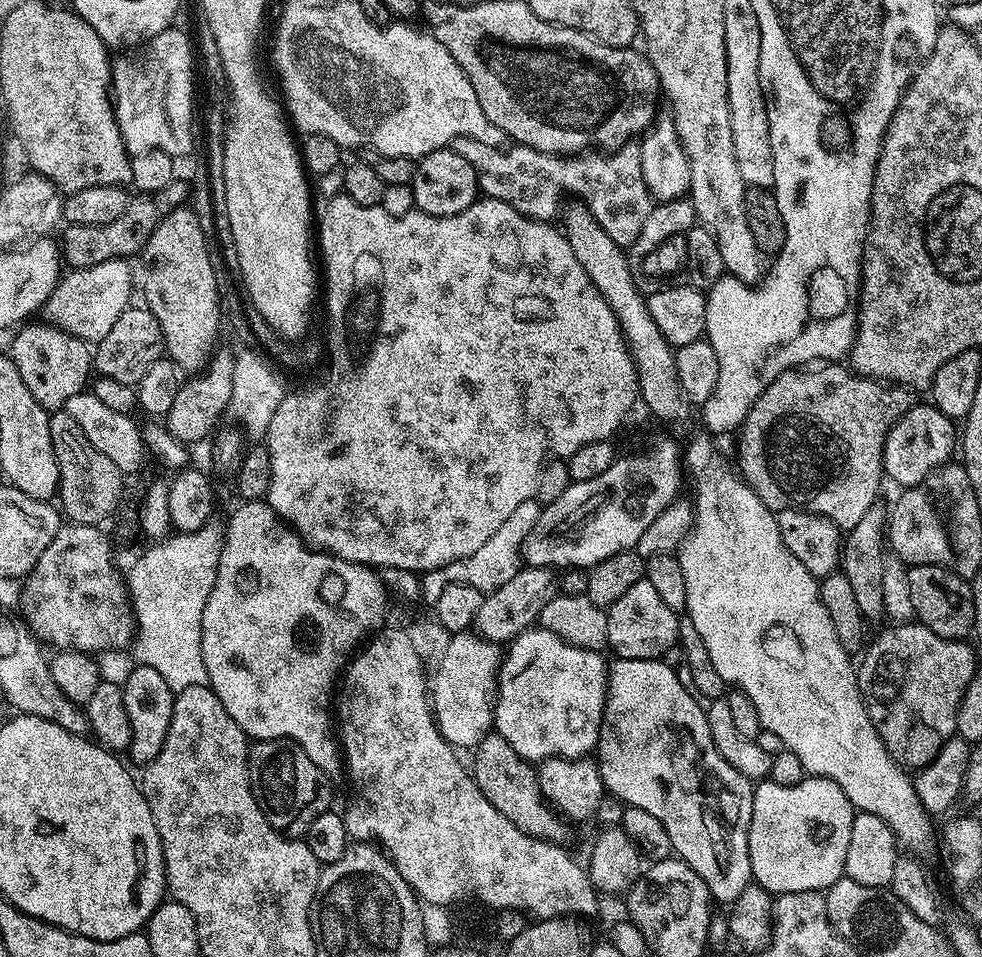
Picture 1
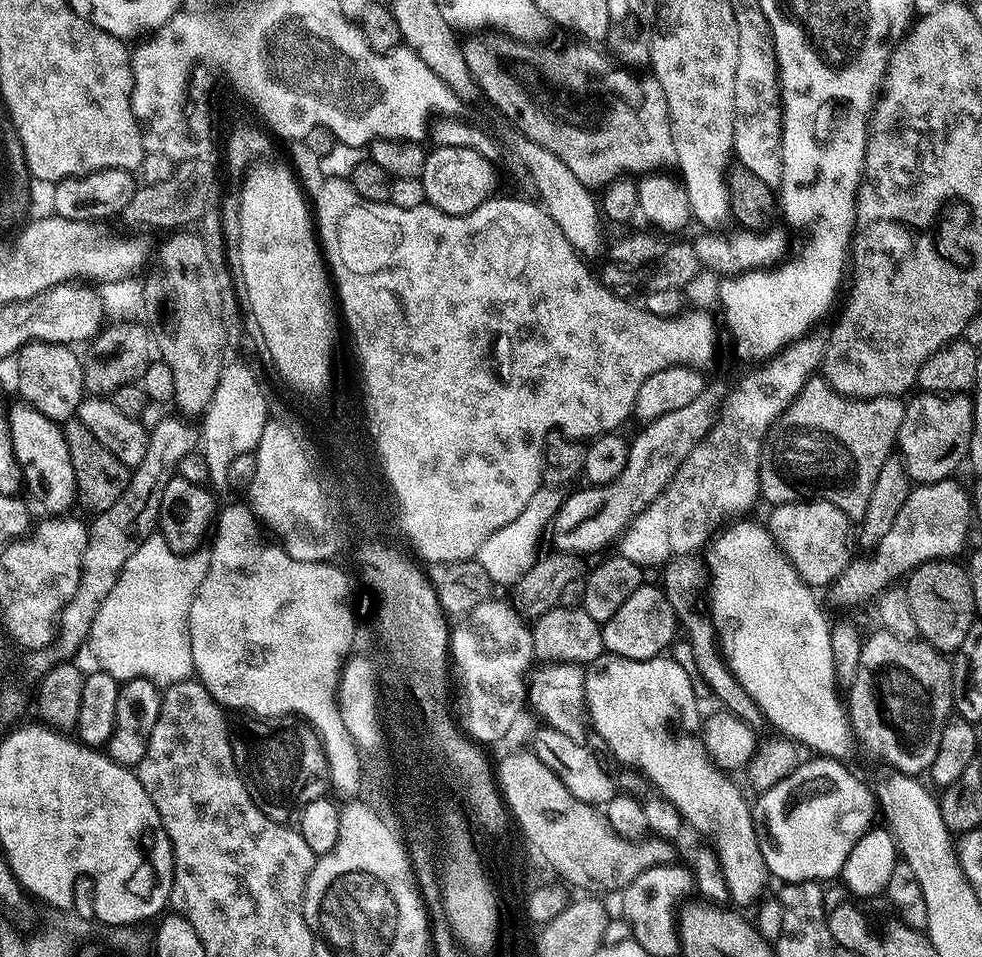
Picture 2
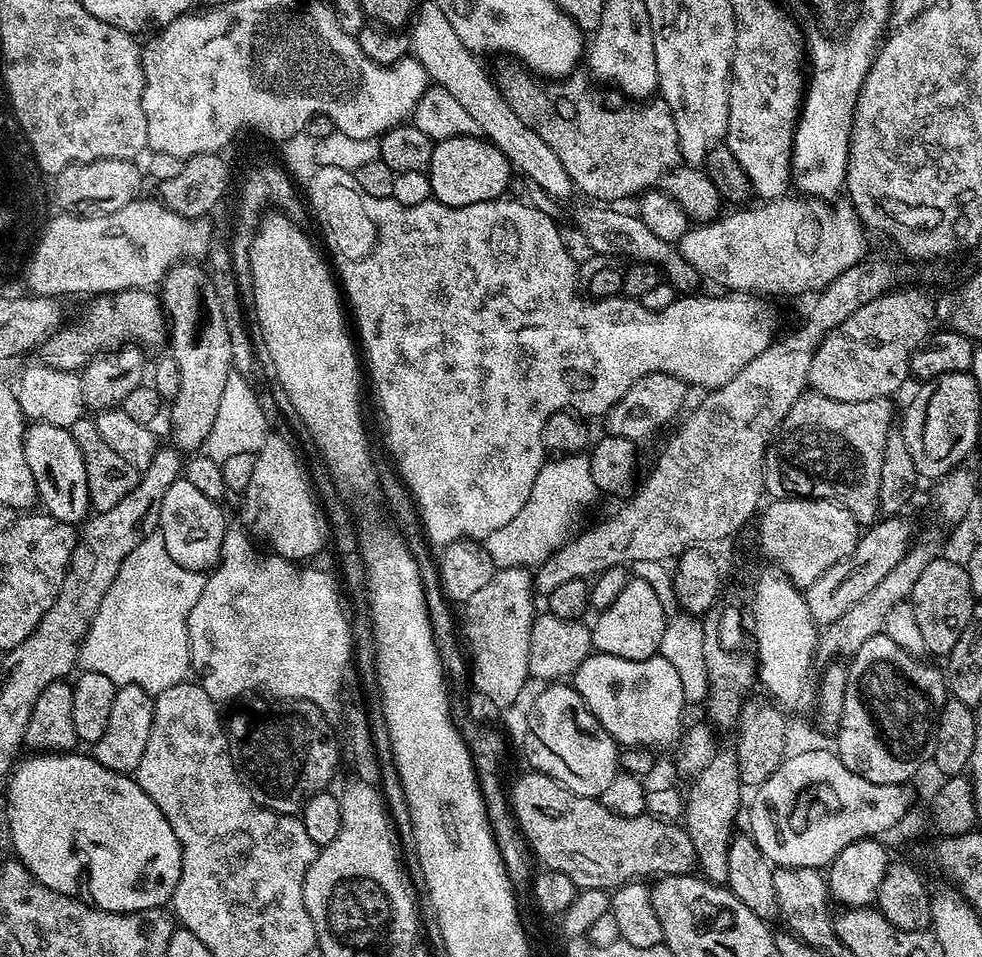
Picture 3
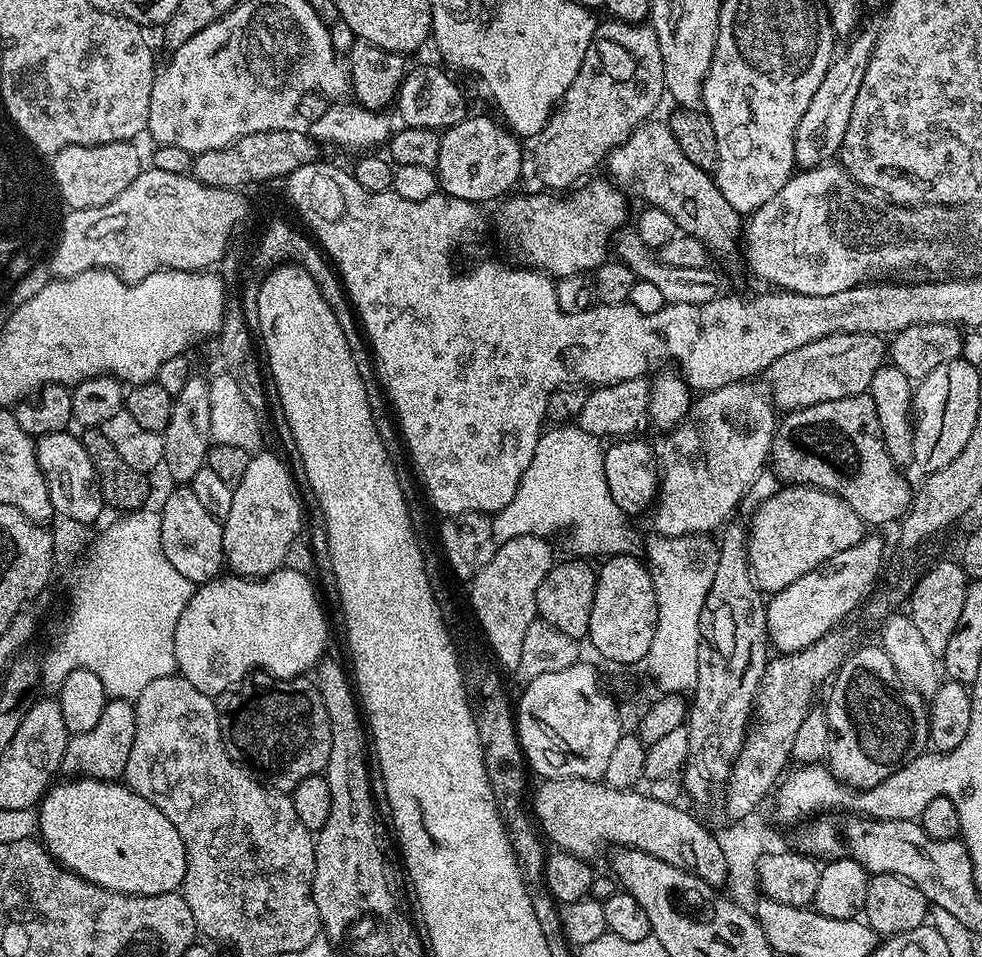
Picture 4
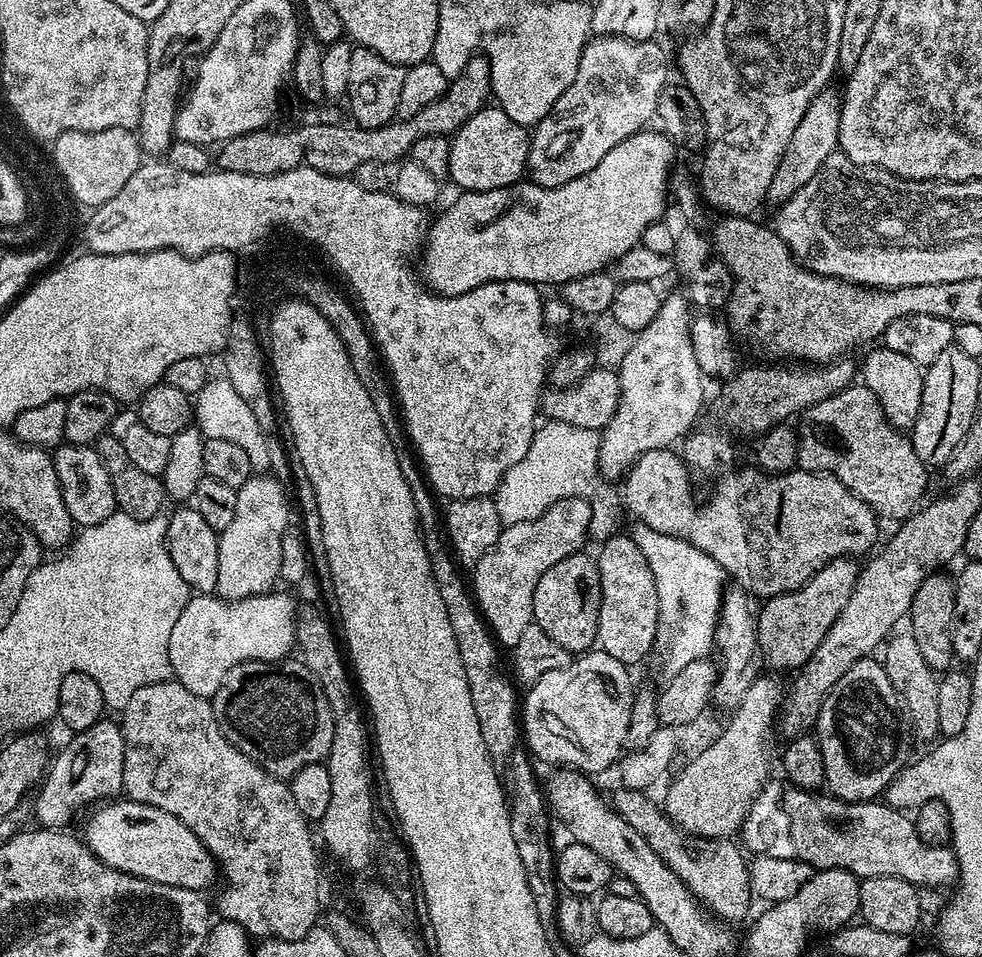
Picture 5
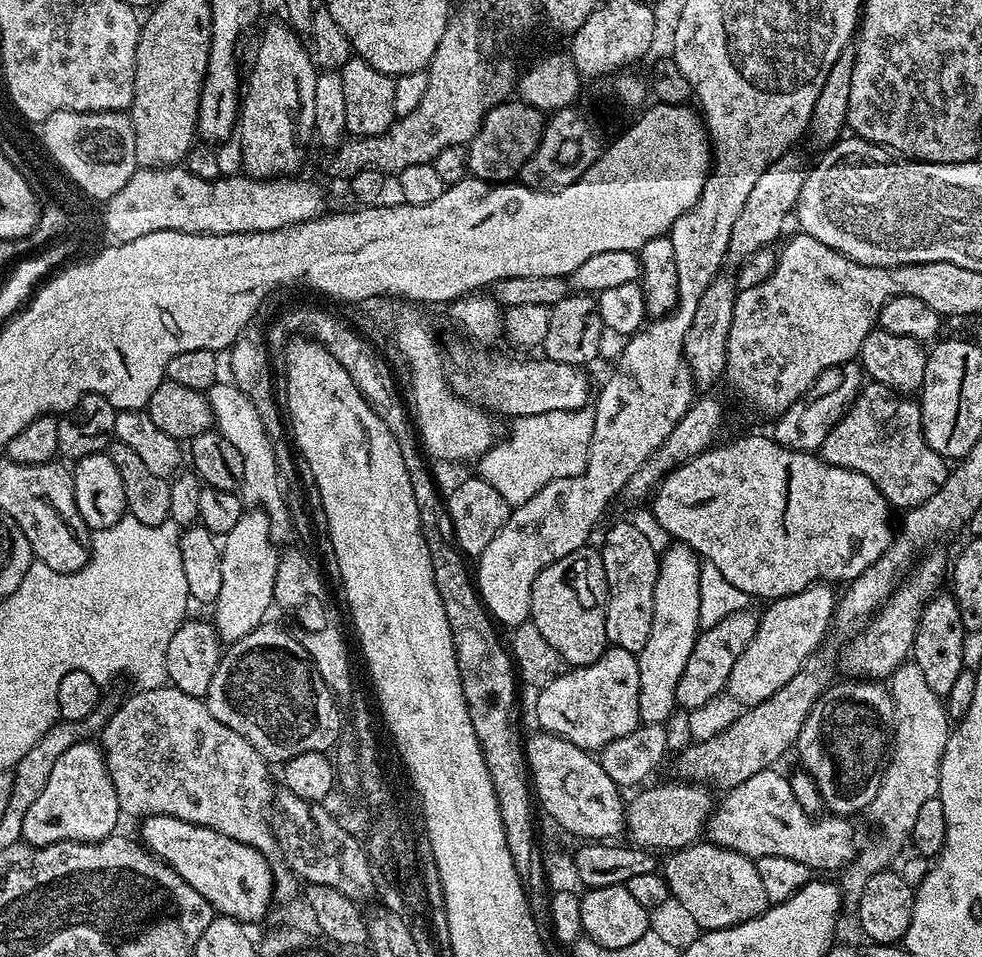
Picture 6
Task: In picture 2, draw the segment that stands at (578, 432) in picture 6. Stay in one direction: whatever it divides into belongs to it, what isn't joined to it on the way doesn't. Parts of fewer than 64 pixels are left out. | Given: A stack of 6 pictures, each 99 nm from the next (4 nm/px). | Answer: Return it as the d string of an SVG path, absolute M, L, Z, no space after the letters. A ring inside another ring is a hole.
M541 486L534 494L534 498L526 502L526 510L522 510L522 514L514 518L514 522L506 522L506 526L494 530L494 534L490 534L486 542L482 542L478 553L478 563L482 566L482 570L486 570L493 585L515 586L524 577L526 570L530 570L536 564L538 553L541 551L539 550L540 535L543 532L545 535L549 531L552 519L560 508L561 499L561 493L557 489Z

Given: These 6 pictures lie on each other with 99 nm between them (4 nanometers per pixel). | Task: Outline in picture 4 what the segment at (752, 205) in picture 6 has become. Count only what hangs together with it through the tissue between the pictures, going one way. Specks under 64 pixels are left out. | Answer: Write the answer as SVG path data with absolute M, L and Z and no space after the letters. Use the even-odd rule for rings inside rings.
M872 24L864 30L862 28L848 42L850 44L847 50L844 52L842 50L833 59L822 78L822 83L818 85L818 90L814 90L814 98L810 98L810 106L806 106L806 114L802 114L802 122L798 122L796 127L794 158L797 169L817 168L819 164L831 161L844 145L846 126L850 126L850 110L854 110L854 98L858 98L858 86L862 86L862 78L866 76L866 66L870 66L879 29L878 24Z

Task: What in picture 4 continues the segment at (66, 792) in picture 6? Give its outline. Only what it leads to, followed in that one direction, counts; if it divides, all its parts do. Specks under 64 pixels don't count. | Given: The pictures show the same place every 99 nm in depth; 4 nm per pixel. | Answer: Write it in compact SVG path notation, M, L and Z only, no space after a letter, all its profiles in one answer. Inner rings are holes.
M109 699L108 705L102 710L102 718L98 718L93 729L77 732L69 739L66 754L62 754L62 762L58 765L59 771L64 771L68 778L119 781L126 770L126 762L130 762L135 729L135 703L131 700Z

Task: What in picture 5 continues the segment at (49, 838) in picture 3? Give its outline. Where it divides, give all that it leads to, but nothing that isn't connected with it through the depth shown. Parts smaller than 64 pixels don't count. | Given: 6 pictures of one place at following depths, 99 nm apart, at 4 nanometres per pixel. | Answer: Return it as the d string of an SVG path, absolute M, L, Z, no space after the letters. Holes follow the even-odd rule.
M116 798L111 802L105 803L103 806L97 807L96 812L88 820L88 825L85 826L84 832L82 831L82 839L88 848L97 858L104 864L108 864L111 868L117 868L119 872L129 872L131 876L137 876L138 878L146 878L150 882L162 882L163 884L169 884L170 886L182 886L183 888L189 888L195 892L200 892L208 888L212 884L212 879L217 879L218 865L213 859L211 853L208 852L208 848L201 840L194 834L194 830L190 830L181 820L174 818L174 814L166 814L166 810L158 810L154 806L149 804L143 804L137 800L130 800L127 798Z

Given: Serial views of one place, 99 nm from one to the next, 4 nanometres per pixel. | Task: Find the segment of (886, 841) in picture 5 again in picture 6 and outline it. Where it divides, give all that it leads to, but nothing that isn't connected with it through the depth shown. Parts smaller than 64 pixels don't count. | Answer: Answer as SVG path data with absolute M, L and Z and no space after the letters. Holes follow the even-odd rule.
M770 767L759 771L729 789L709 816L705 828L707 839L752 859L766 856L794 858L794 862L802 862L809 870L825 868L835 873L851 864L858 855L853 821L835 814L824 814L819 818L808 816L806 810L798 806L788 776L776 771L780 770Z

